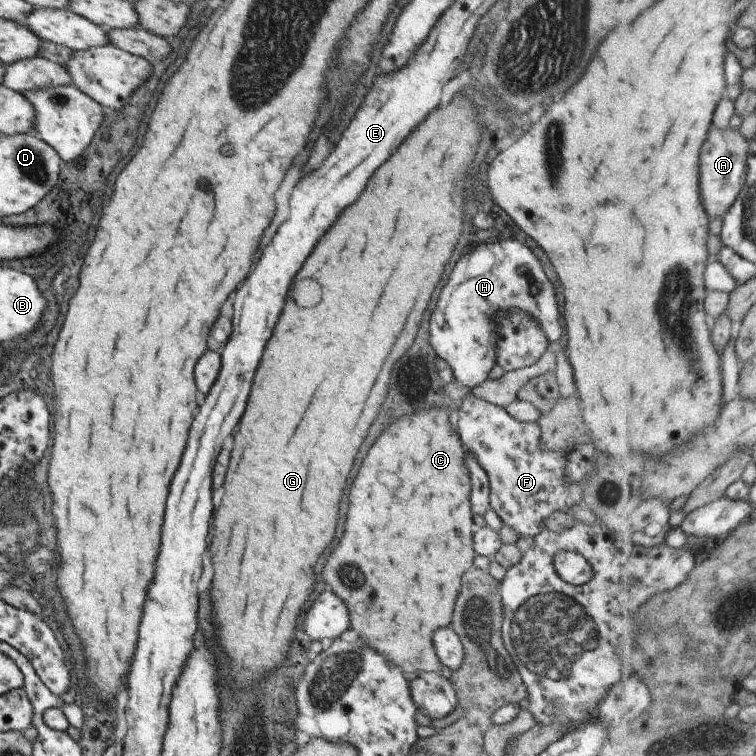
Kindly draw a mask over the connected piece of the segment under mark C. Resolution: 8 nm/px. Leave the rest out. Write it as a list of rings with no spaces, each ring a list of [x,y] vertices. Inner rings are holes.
[[[436,405],[430,410],[420,410],[416,414],[406,414],[400,420],[394,420],[388,430],[384,430],[380,434],[380,438],[374,442],[374,446],[368,450],[354,482],[350,488],[350,508],[348,508],[348,520],[346,520],[346,530],[342,534],[342,540],[338,542],[336,550],[330,554],[330,558],[326,560],[324,566],[324,580],[328,584],[332,584],[332,590],[344,600],[348,602],[350,608],[350,628],[358,630],[359,640],[364,641],[367,645],[372,646],[384,657],[390,659],[395,665],[398,665],[406,676],[408,682],[412,682],[418,673],[428,670],[435,670],[441,673],[443,664],[440,662],[438,655],[434,652],[432,646],[432,632],[438,628],[444,628],[450,624],[452,620],[452,612],[454,612],[454,602],[458,598],[460,592],[460,582],[464,572],[468,572],[472,568],[472,560],[474,560],[474,544],[472,544],[472,512],[470,512],[470,490],[472,490],[472,482],[468,478],[469,470],[464,462],[467,451],[461,443],[461,438],[455,430],[452,430],[448,417],[450,412],[445,406]]]

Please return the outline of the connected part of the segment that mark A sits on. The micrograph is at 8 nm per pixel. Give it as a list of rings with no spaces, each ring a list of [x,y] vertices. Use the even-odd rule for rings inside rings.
[[[737,129],[712,130],[710,142],[702,154],[702,192],[704,202],[712,218],[725,216],[733,208],[749,181],[749,158],[752,155],[752,142]]]

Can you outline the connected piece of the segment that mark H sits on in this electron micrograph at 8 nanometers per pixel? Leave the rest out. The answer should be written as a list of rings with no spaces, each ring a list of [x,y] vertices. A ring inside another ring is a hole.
[[[504,236],[500,242],[476,246],[462,260],[458,260],[432,312],[430,342],[438,358],[451,366],[454,381],[474,388],[488,378],[497,362],[499,334],[494,316],[507,309],[520,309],[533,317],[550,343],[562,338],[562,310],[558,310],[556,304],[554,282],[546,278],[534,250],[530,250],[526,242]]]

